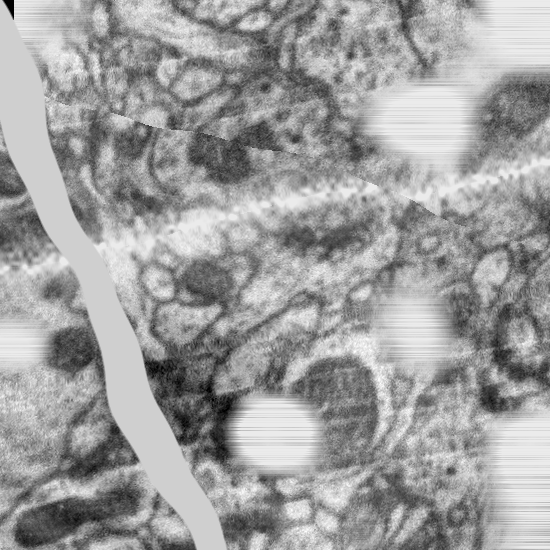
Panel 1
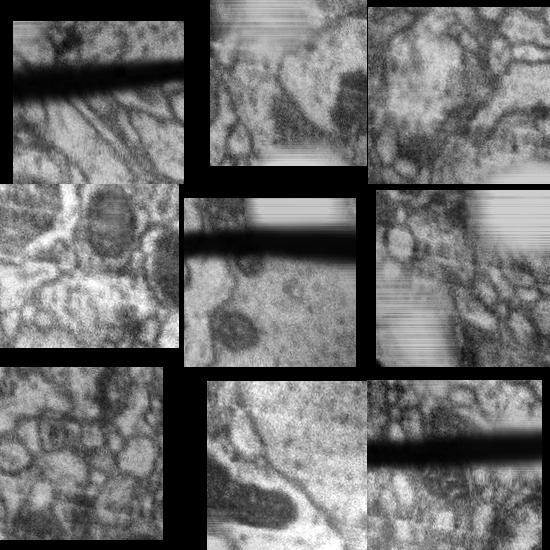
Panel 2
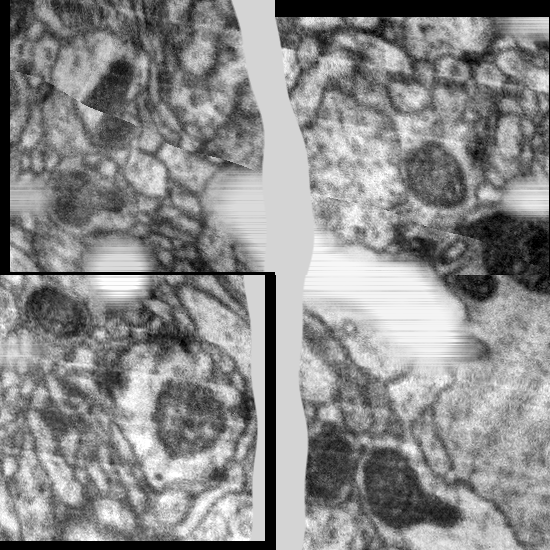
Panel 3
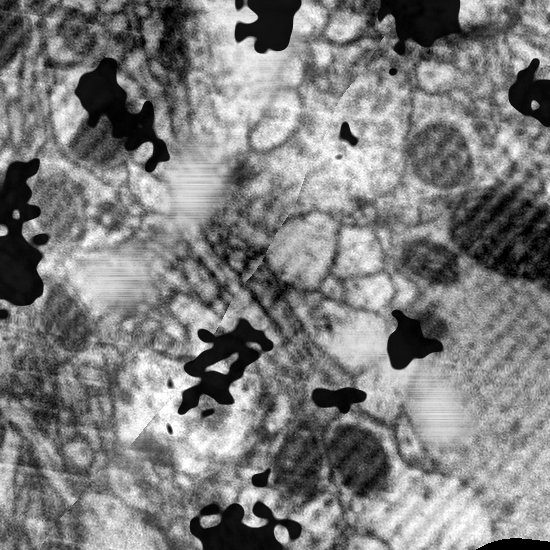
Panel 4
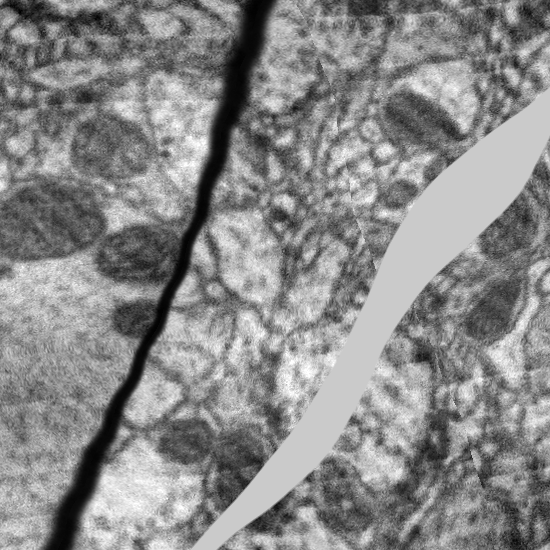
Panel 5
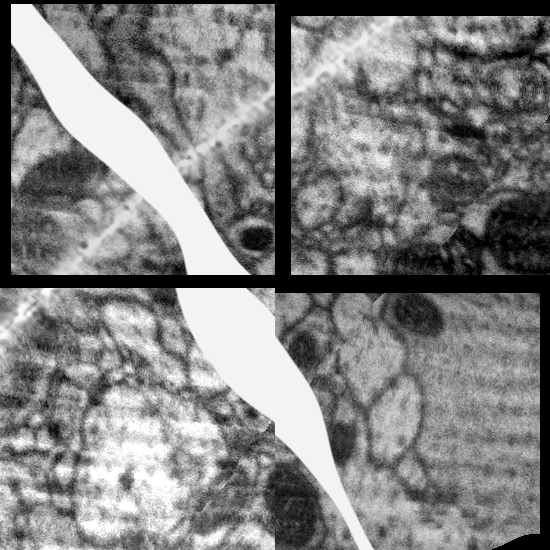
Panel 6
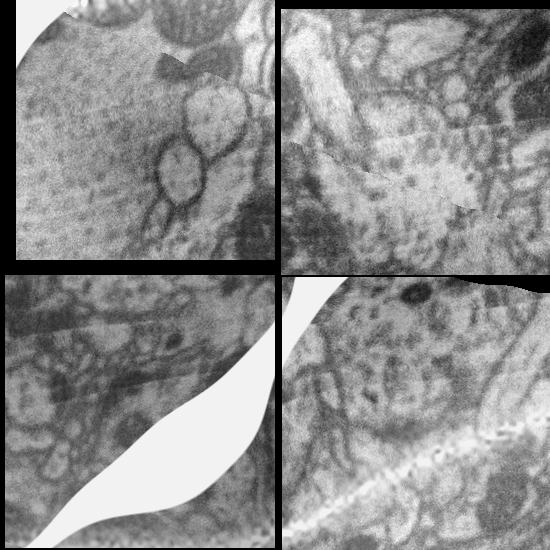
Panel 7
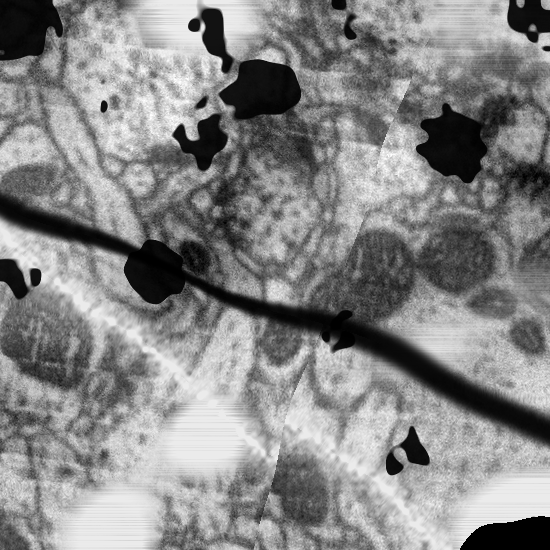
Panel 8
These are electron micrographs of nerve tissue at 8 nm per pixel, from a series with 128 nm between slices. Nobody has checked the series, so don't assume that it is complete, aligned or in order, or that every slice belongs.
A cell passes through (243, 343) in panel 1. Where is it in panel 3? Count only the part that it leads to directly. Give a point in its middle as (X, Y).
(312, 379)

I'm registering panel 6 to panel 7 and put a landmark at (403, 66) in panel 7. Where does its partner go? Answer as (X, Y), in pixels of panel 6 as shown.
(135, 352)

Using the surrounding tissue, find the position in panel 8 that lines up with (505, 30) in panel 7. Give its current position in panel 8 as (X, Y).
(75, 248)

